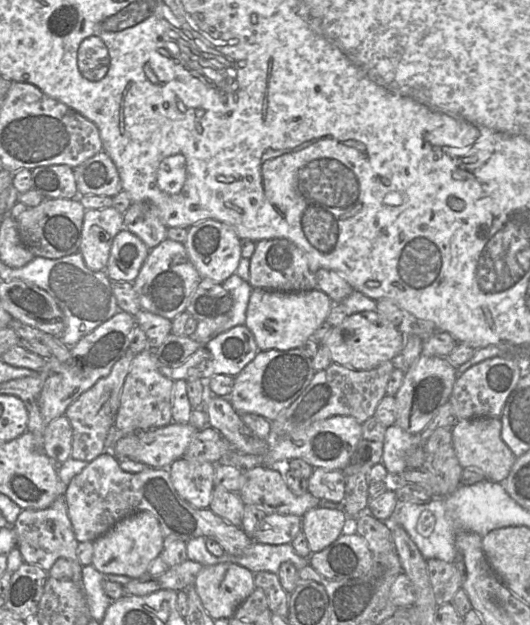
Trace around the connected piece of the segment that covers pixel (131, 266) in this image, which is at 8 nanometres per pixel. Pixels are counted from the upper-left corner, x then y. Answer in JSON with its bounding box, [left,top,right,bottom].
[105,229,150,282]

